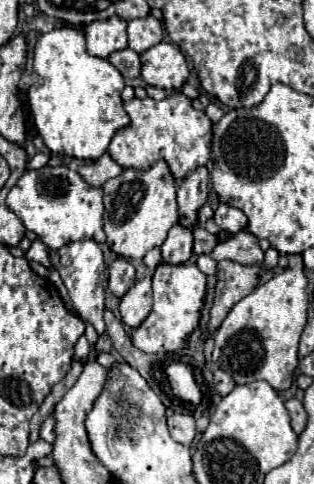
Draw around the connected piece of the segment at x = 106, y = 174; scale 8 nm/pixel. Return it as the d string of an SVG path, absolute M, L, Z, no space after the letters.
M106 152L98 160L78 160L74 158L68 168L76 170L88 184L104 184L110 178L116 178L122 174L122 166L112 160L112 156Z

